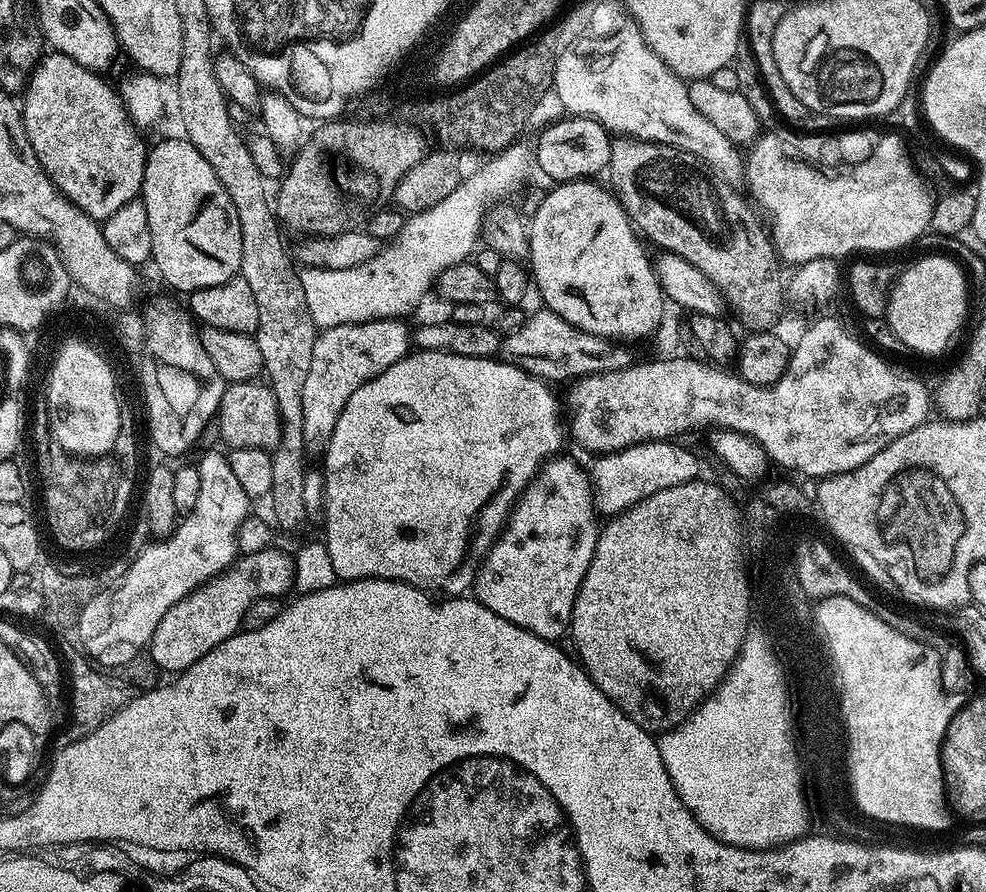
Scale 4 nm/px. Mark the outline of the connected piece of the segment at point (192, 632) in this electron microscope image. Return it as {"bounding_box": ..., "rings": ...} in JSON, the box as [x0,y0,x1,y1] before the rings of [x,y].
{"bounding_box":[146,546,295,673],"rings":[[[279,546],[258,550],[258,554],[241,555],[232,561],[224,572],[219,572],[213,580],[208,580],[201,588],[180,600],[167,605],[166,614],[162,614],[156,629],[151,634],[146,652],[156,663],[161,673],[185,672],[198,658],[206,658],[214,646],[226,642],[226,638],[241,631],[246,609],[250,602],[258,598],[284,598],[293,591],[295,582],[295,562],[291,555],[284,553]]]}

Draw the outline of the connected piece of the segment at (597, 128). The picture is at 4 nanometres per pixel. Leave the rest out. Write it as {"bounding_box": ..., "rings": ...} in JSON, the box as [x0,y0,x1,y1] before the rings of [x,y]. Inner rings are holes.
{"bounding_box":[534,115,613,182],"rings":[[[569,115],[567,118],[549,124],[539,133],[540,141],[536,144],[534,164],[541,168],[552,182],[567,182],[570,180],[586,180],[607,169],[610,162],[610,150],[613,137],[607,128],[603,128],[597,120],[588,116]]]}

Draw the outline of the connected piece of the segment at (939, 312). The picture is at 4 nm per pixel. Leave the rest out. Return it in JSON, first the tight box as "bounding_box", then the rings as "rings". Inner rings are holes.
{"bounding_box":[888,256,968,356],"rings":[[[924,256],[901,271],[888,296],[888,328],[920,356],[940,356],[968,316],[968,284],[964,272],[948,256]]]}

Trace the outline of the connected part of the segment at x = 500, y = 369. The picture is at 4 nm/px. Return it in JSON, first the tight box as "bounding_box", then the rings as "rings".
{"bounding_box":[322,350,562,598],"rings":[[[427,350],[409,351],[408,355],[394,362],[394,366],[382,370],[378,378],[370,378],[370,382],[358,386],[338,416],[334,434],[322,452],[325,480],[322,540],[328,546],[337,581],[400,580],[404,584],[423,588],[429,594],[444,592],[440,594],[448,598],[463,597],[467,593],[464,591],[467,588],[469,591],[475,585],[476,573],[480,571],[484,557],[492,549],[496,537],[503,532],[504,525],[512,515],[512,508],[524,493],[524,487],[534,479],[545,461],[561,451],[562,416],[556,413],[556,396],[548,388],[551,387],[537,376],[500,358],[470,358],[453,352]]]}

